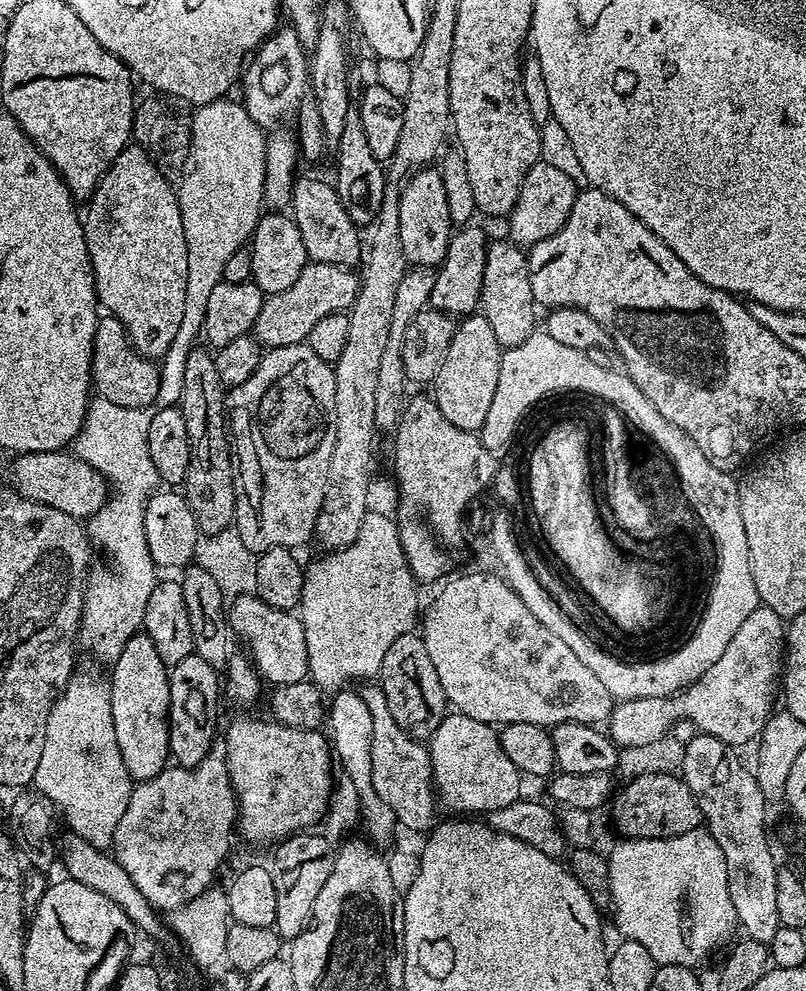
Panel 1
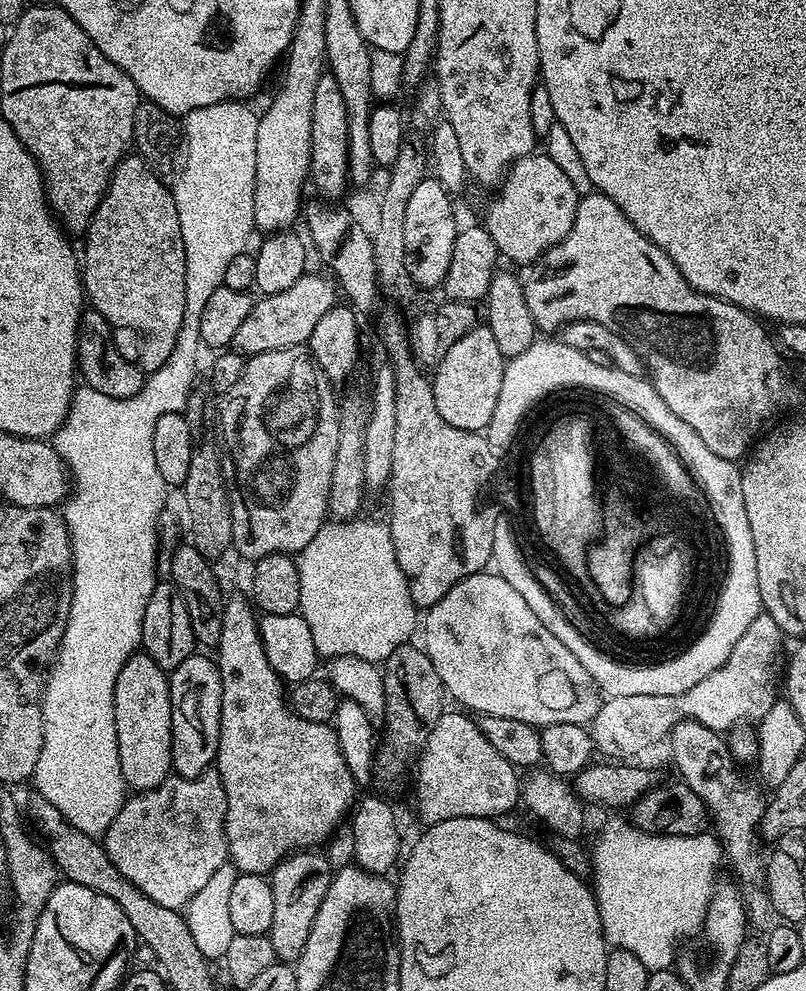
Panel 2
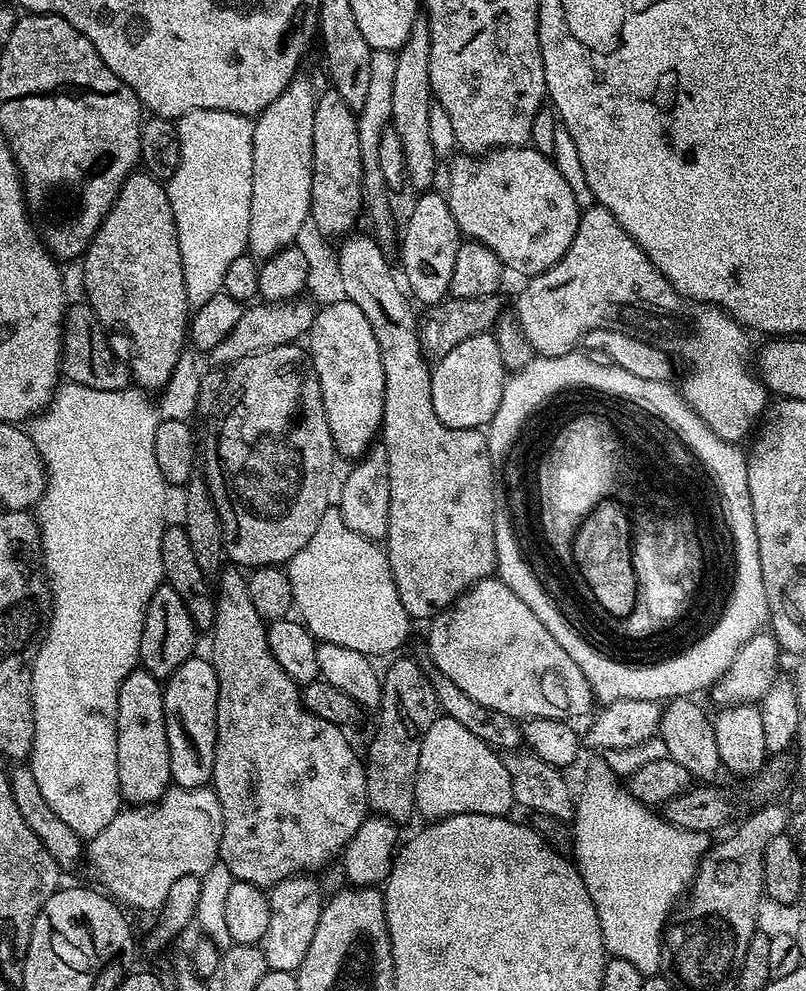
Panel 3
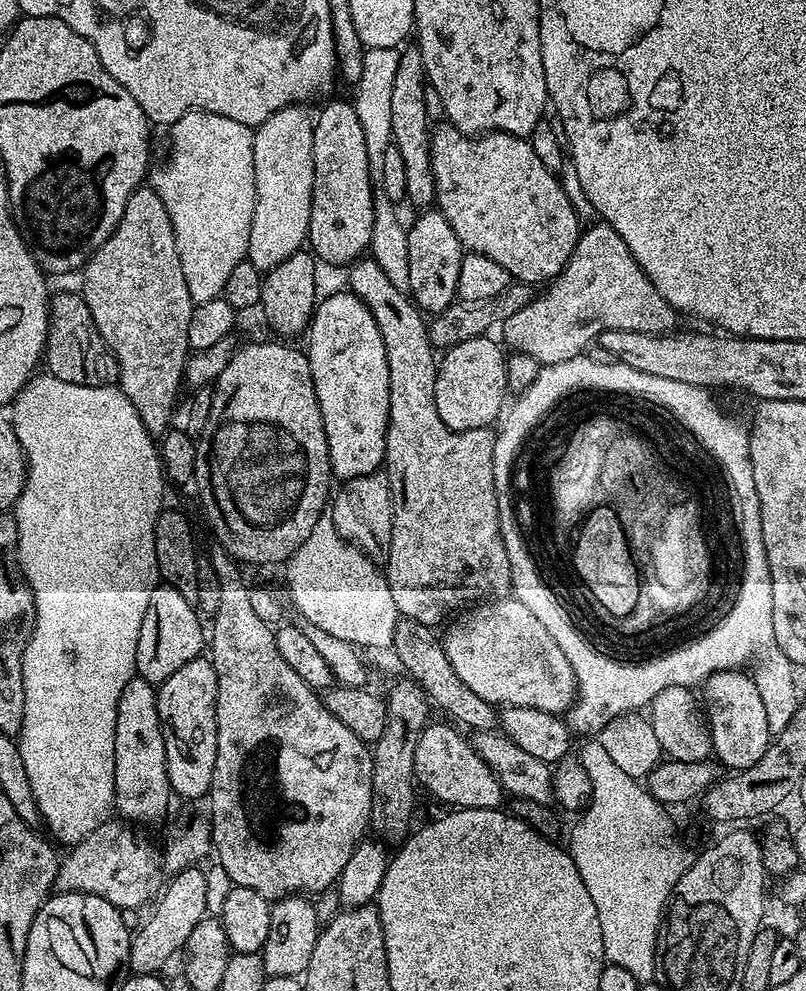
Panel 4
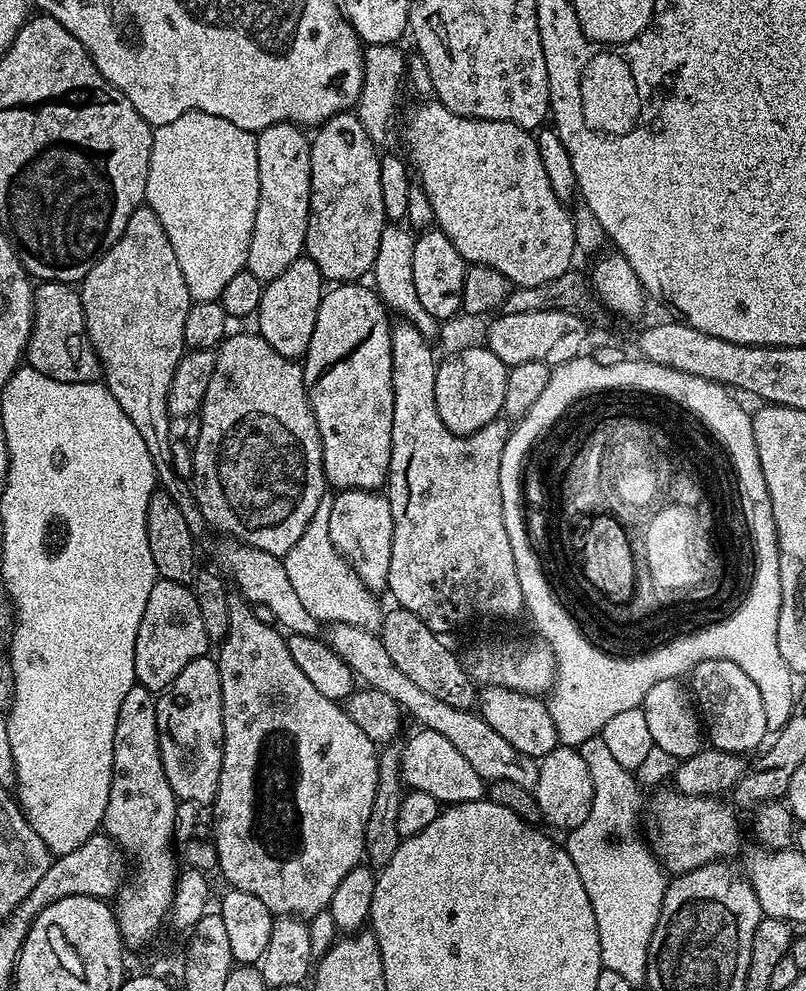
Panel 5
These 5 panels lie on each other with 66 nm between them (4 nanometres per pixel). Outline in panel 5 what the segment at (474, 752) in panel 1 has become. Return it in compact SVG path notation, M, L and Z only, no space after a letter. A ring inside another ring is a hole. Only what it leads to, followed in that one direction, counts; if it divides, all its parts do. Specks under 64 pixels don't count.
M420 728L402 744L400 751L400 779L414 791L433 795L441 805L451 806L483 800L486 796L486 781L470 766L462 753L442 734L429 728Z

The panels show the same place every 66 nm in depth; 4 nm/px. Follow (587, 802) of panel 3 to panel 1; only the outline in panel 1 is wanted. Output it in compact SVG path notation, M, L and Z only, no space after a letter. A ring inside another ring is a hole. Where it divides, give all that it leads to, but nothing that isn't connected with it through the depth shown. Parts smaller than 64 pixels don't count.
M703 827L695 828L693 832L678 834L670 838L650 838L649 840L629 840L627 838L619 841L612 848L612 853L607 853L608 873L610 874L610 894L612 895L611 911L616 911L616 928L619 934L625 940L633 940L641 946L646 946L650 958L654 958L656 965L662 964L681 964L690 969L695 969L696 964L700 964L720 943L723 942L724 936L728 936L732 931L737 931L738 923L734 906L731 904L730 890L727 884L726 859L723 858L722 850Z

